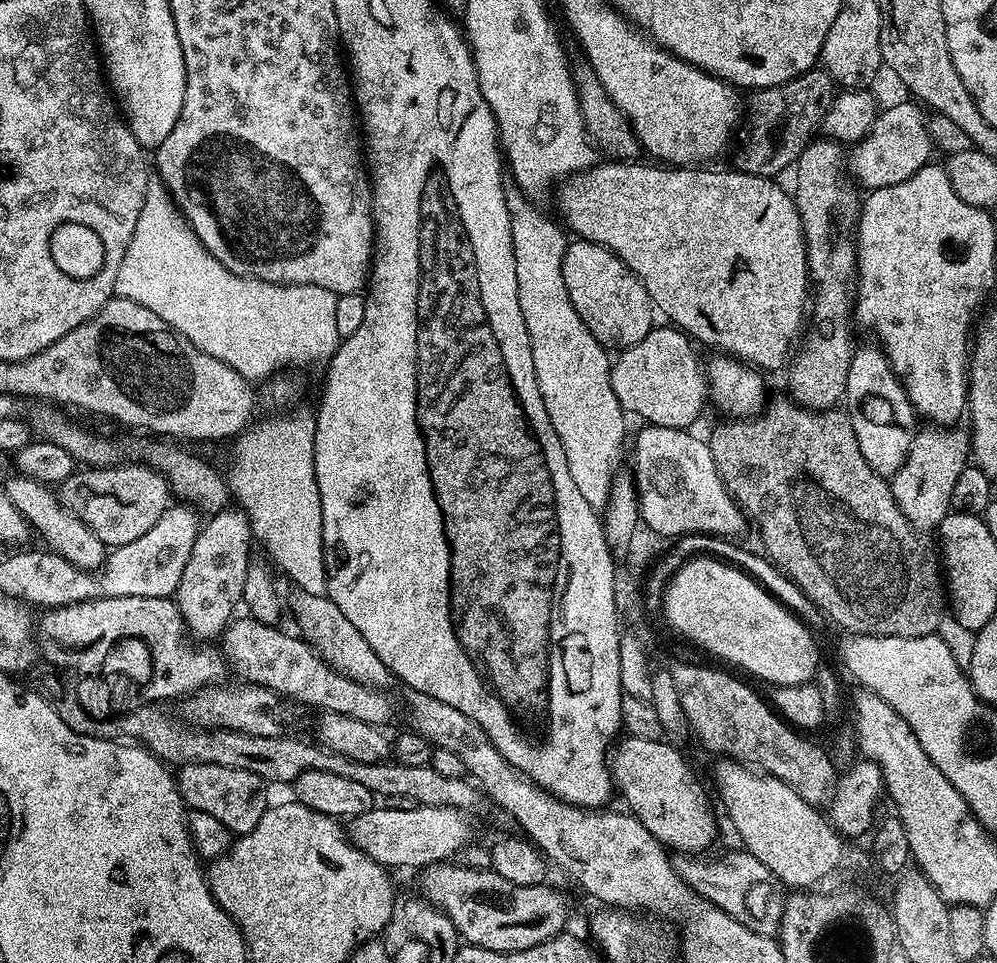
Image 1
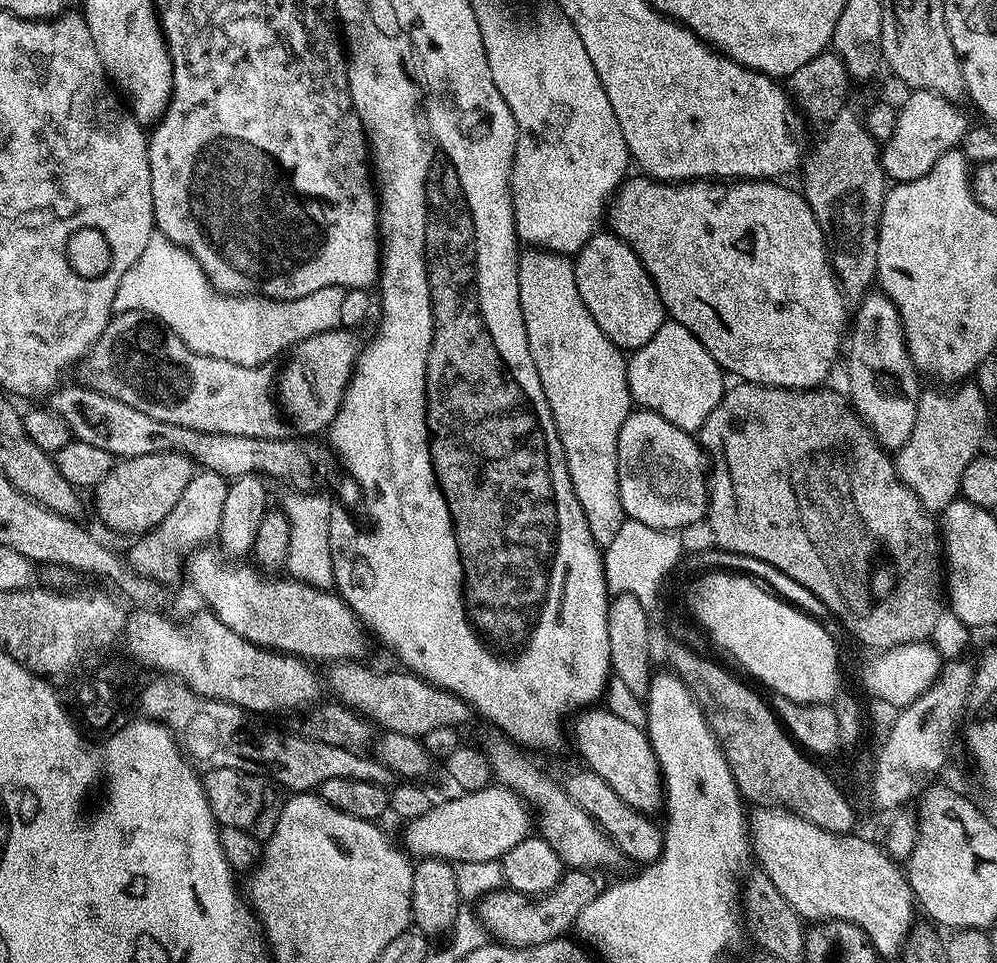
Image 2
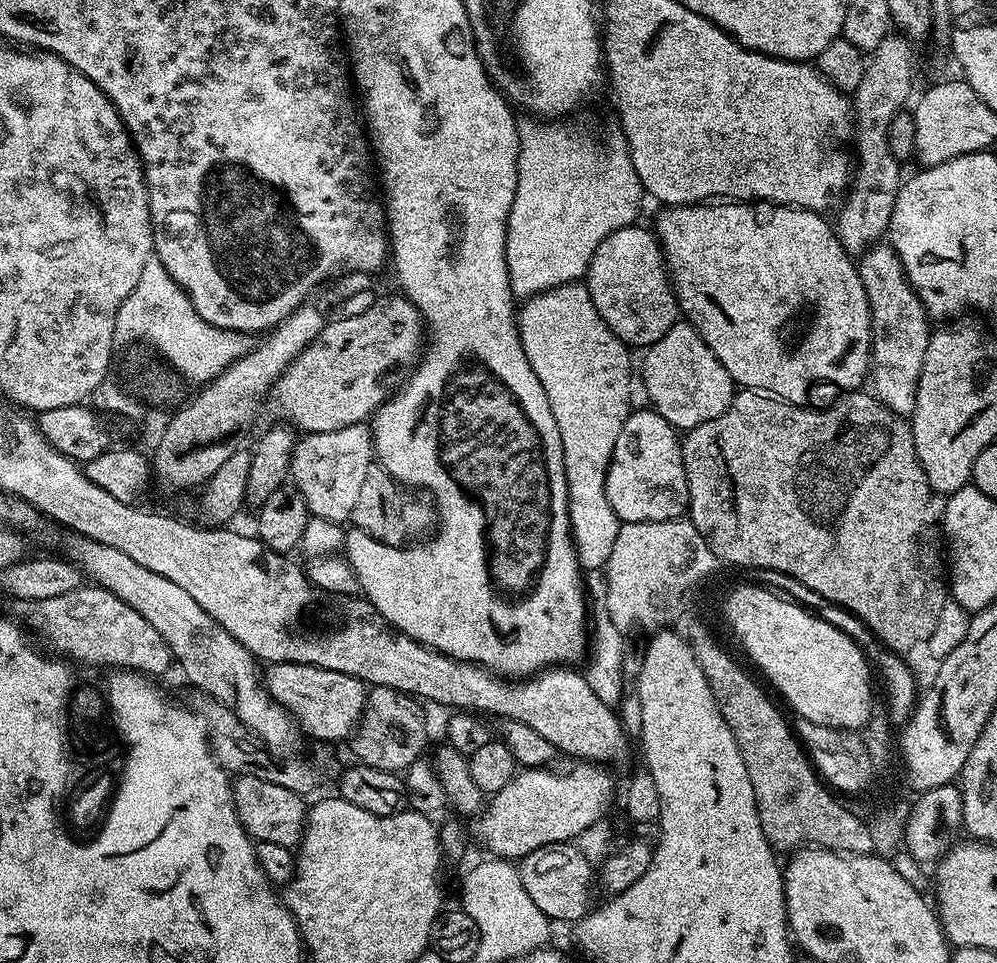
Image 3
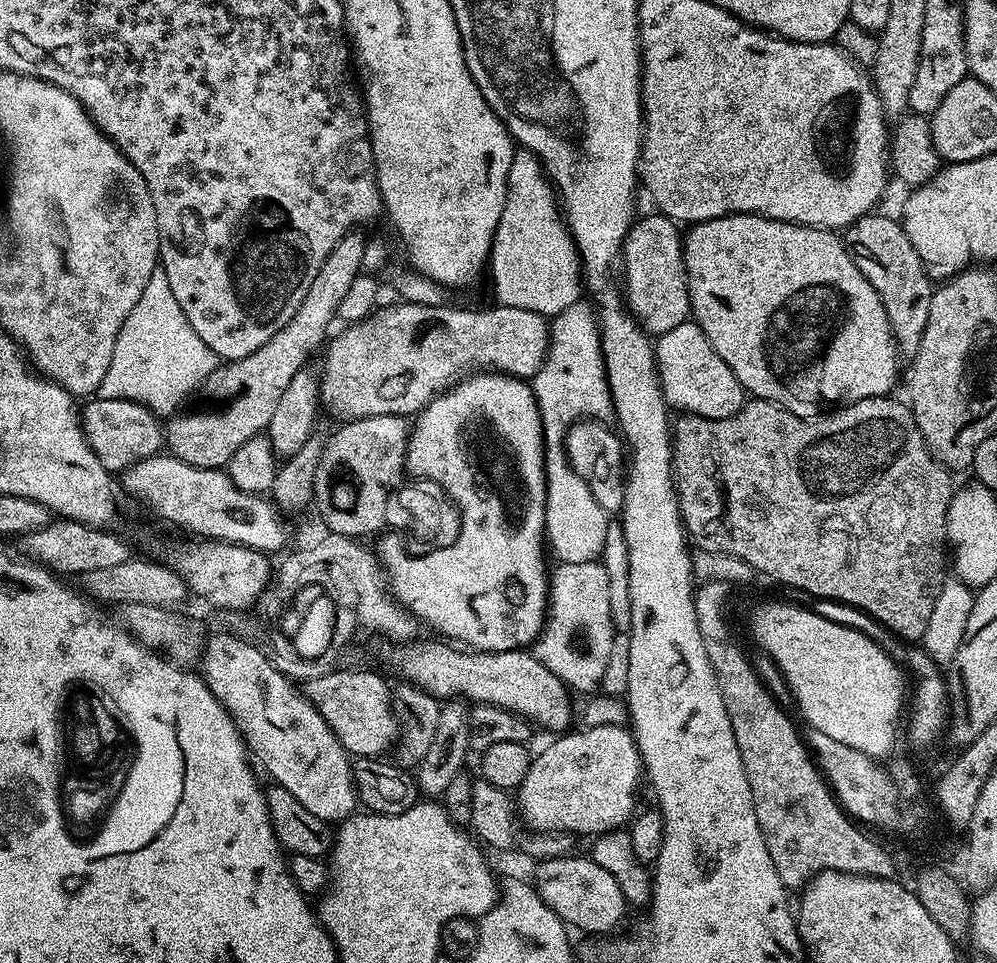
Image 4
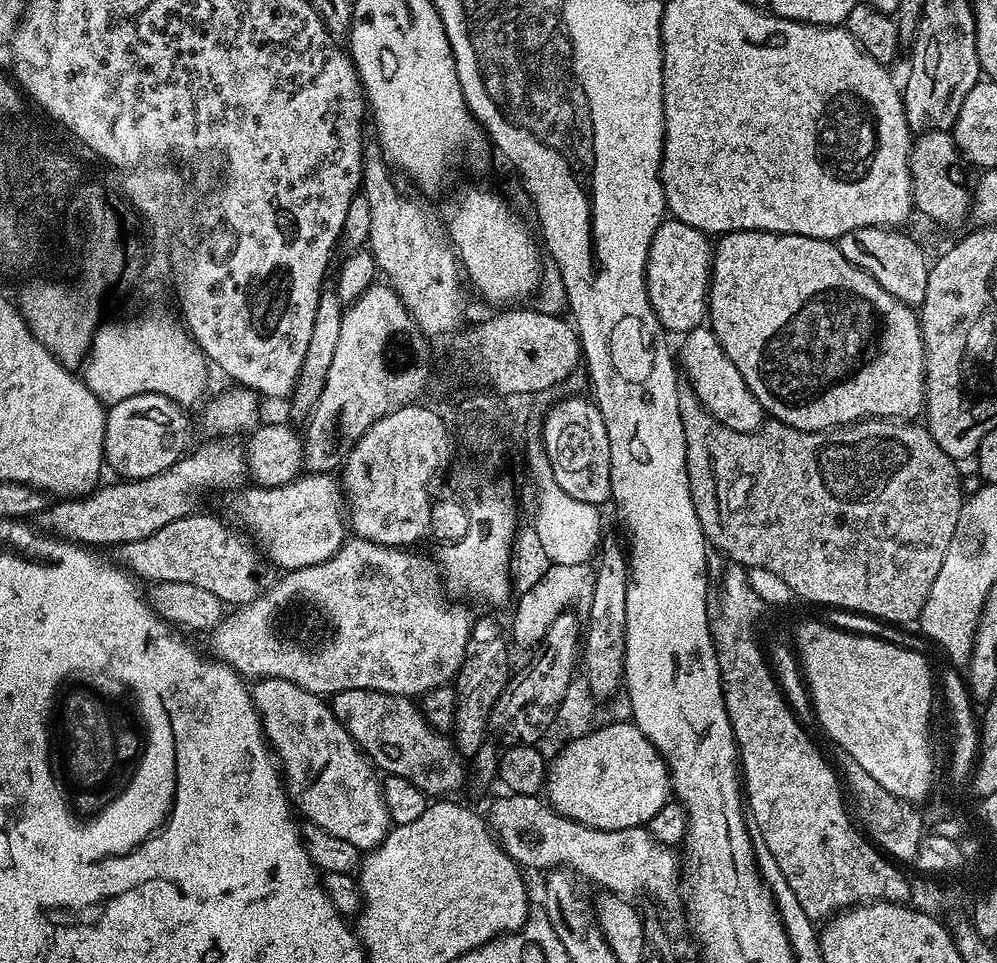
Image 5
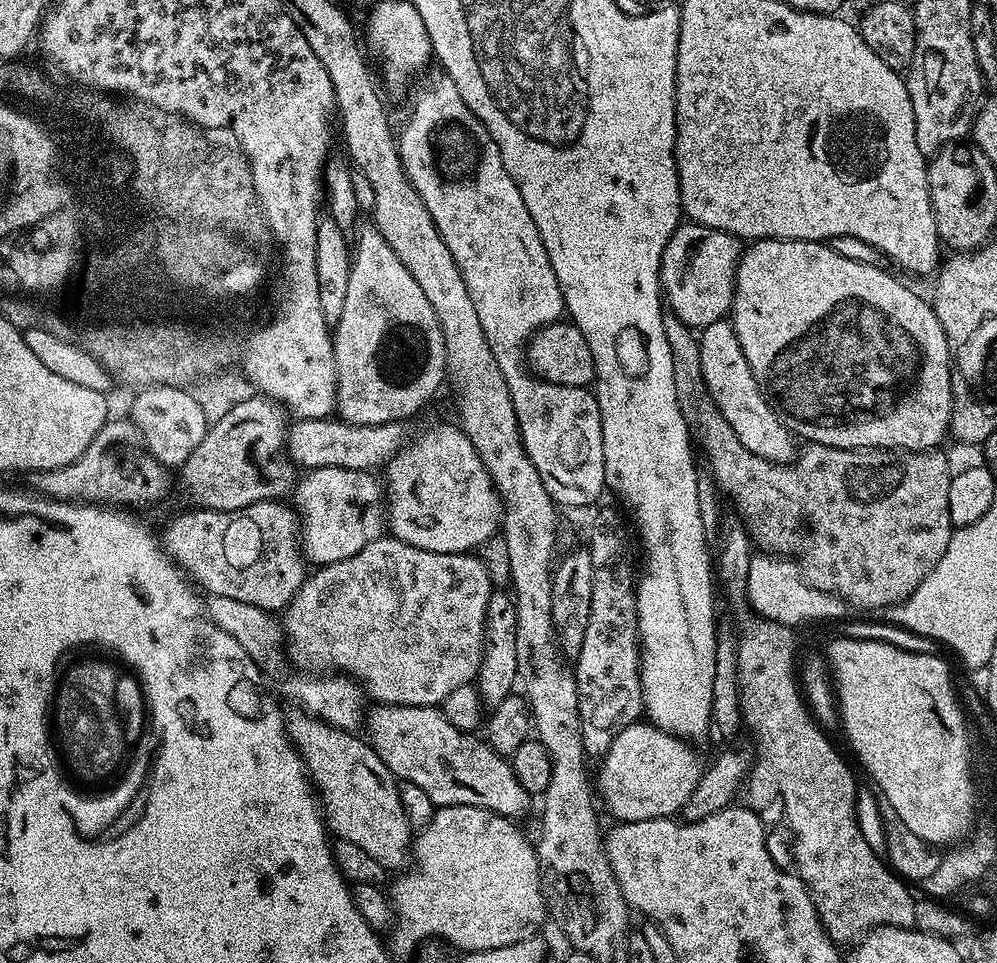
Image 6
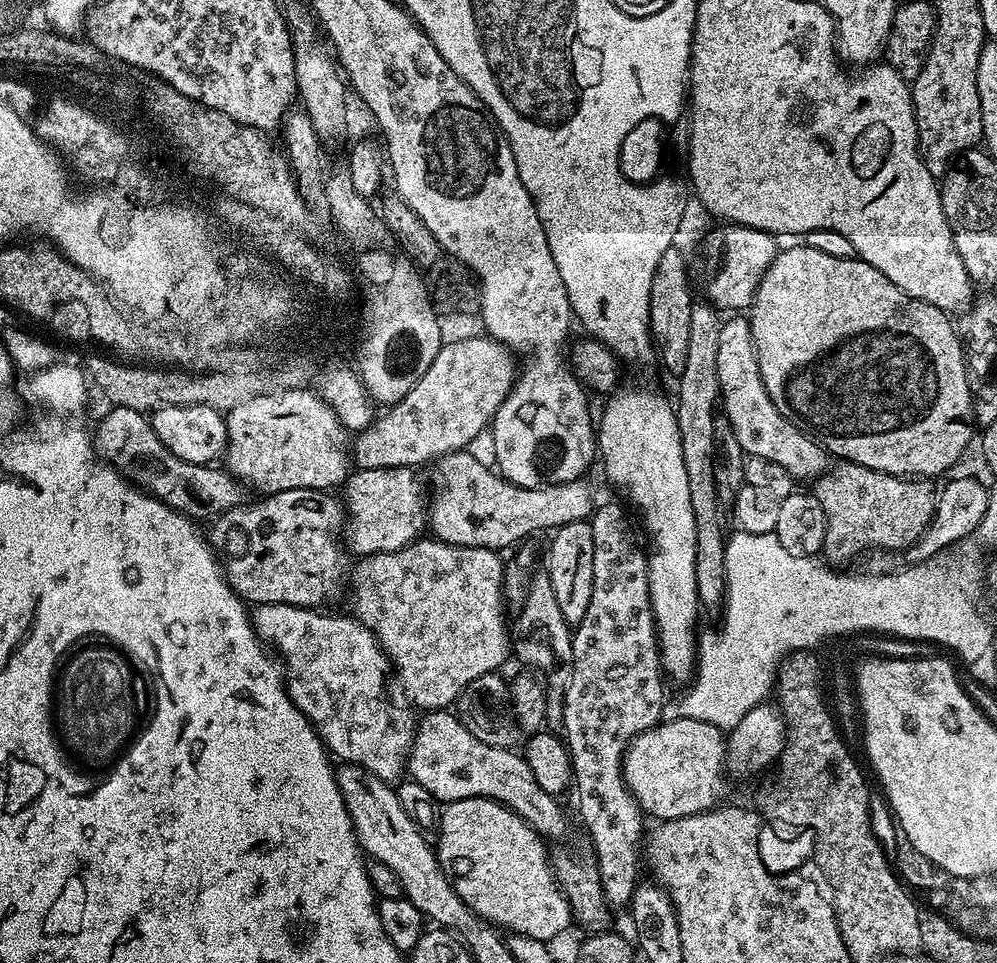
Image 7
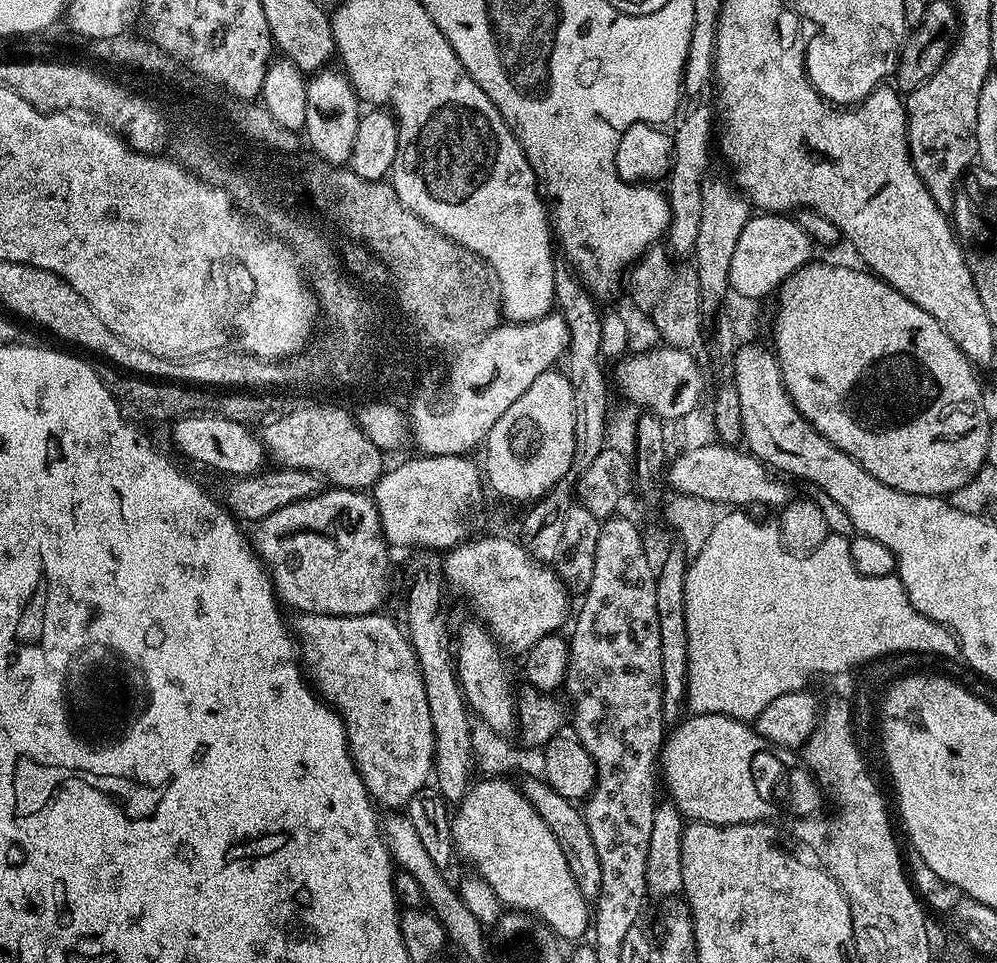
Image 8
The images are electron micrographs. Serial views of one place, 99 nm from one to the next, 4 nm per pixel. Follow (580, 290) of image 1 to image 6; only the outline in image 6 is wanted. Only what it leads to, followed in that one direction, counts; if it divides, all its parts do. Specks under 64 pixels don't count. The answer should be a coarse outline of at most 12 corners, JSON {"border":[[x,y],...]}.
{"border":[[681,223],[660,259],[671,315],[702,330],[736,294],[741,241]]}

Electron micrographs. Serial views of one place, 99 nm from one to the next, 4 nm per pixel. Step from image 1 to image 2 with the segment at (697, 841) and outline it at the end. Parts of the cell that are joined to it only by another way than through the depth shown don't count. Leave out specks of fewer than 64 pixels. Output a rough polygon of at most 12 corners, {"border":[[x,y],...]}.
{"border":[[604,706],[575,717],[585,765],[638,811],[666,804],[643,728]]}

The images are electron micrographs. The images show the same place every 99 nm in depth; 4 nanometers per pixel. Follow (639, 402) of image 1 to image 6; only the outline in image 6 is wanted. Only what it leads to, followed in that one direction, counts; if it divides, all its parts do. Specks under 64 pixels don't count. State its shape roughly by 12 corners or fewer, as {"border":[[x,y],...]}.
{"border":[[727,319],[702,329],[704,385],[738,442],[792,463],[797,437],[762,398]]}

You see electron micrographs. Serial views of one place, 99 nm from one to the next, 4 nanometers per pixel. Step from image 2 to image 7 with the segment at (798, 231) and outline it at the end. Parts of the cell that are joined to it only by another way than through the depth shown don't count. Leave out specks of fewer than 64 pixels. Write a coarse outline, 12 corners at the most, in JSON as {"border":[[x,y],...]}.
{"border":[[777,251],[762,382],[901,478],[969,451],[962,340],[869,264]]}

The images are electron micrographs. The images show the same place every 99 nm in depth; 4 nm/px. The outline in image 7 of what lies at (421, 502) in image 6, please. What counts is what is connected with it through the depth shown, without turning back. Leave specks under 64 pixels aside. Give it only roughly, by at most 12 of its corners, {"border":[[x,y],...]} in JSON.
{"border":[[472,450],[438,461],[435,539],[505,550],[584,519],[569,484],[523,488]]}

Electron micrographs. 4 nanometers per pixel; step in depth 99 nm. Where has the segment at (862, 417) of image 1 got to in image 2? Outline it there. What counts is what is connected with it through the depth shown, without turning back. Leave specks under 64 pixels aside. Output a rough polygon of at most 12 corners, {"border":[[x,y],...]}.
{"border":[[872,290],[855,311],[847,391],[899,450],[921,377],[900,312]]}

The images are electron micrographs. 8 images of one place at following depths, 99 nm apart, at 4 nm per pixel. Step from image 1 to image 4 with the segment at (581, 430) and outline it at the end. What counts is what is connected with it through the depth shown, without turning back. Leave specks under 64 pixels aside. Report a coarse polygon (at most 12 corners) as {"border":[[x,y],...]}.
{"border":[[591,303],[550,320],[530,380],[544,427],[547,547],[599,561],[609,513],[568,429],[613,415]]}

